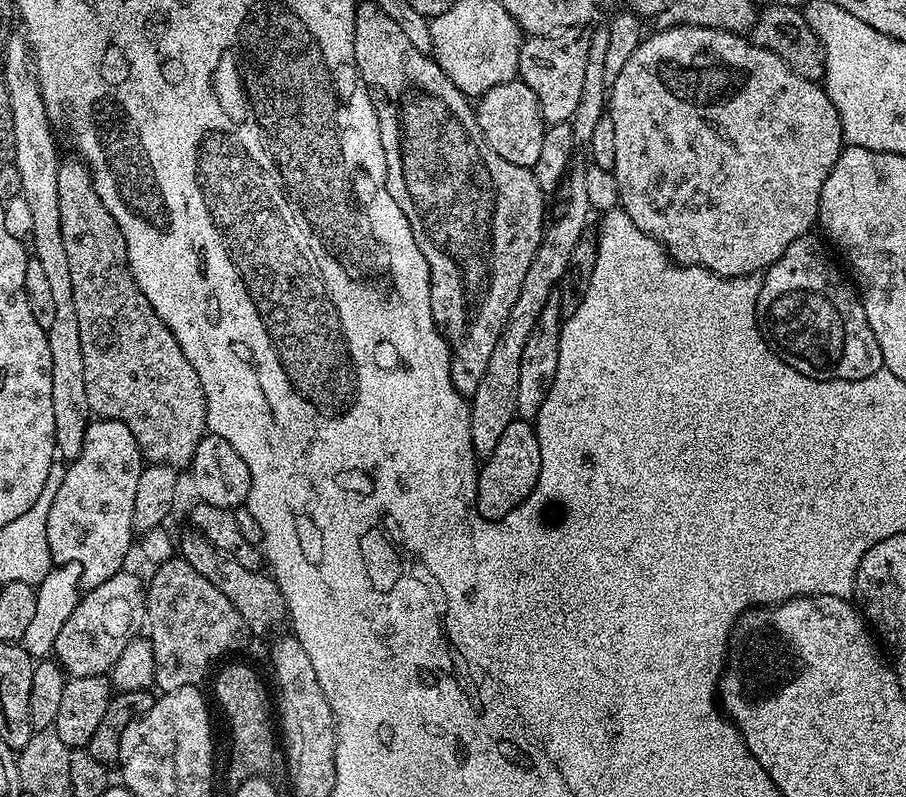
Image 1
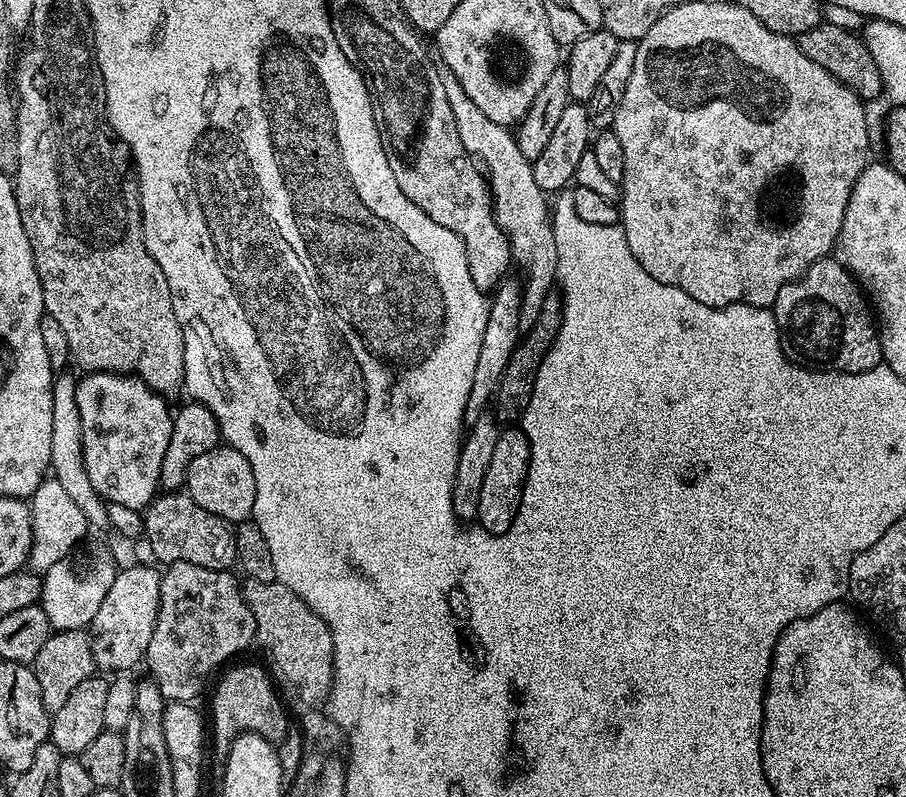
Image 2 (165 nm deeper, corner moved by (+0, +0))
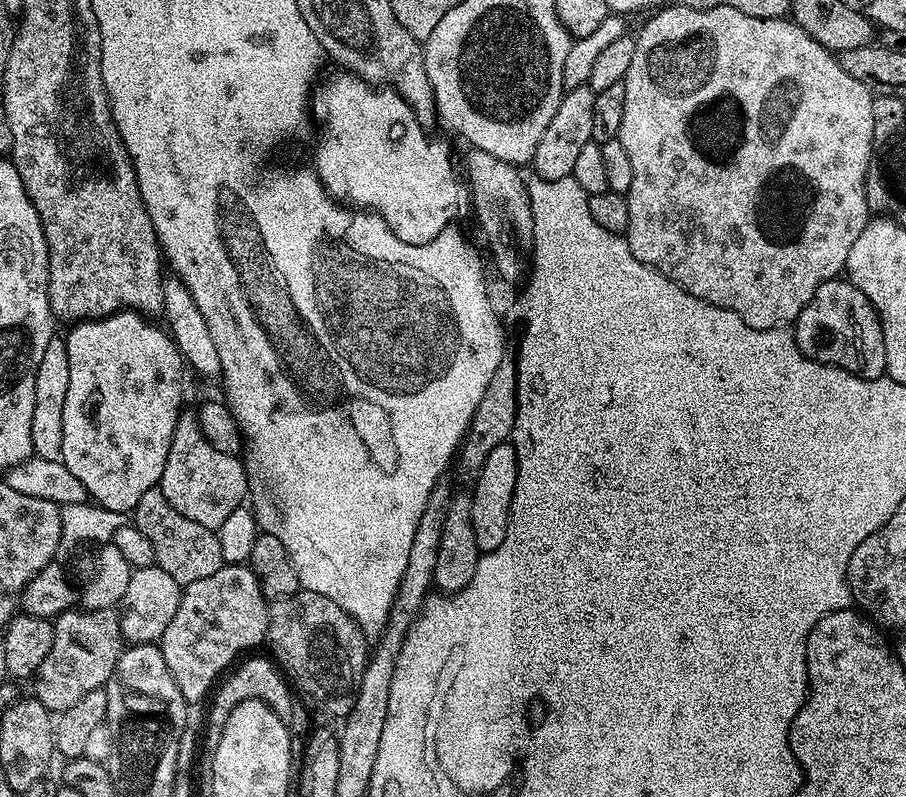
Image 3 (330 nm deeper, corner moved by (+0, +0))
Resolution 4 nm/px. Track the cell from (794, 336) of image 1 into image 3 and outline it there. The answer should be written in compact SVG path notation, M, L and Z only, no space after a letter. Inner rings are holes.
M847 278L827 280L810 298L794 325L796 345L811 360L846 370L867 380L879 380L887 373L884 325L874 306Z

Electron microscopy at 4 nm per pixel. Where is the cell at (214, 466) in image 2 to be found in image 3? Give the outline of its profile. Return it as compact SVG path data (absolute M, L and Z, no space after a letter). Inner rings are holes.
M184 410L174 426L170 454L166 454L166 470L162 470L158 487L178 514L217 530L234 510L245 503L244 495L249 495L250 481L245 461L240 456L226 454L223 448L210 446L206 434L202 434L199 415Z

